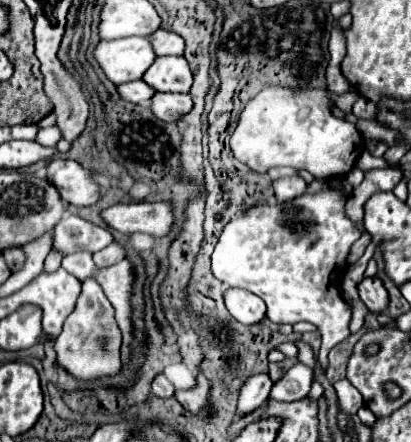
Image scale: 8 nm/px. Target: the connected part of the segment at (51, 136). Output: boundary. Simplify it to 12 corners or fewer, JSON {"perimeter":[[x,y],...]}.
{"perimeter":[[57,126],[43,128],[37,142],[57,146],[63,134]]}

